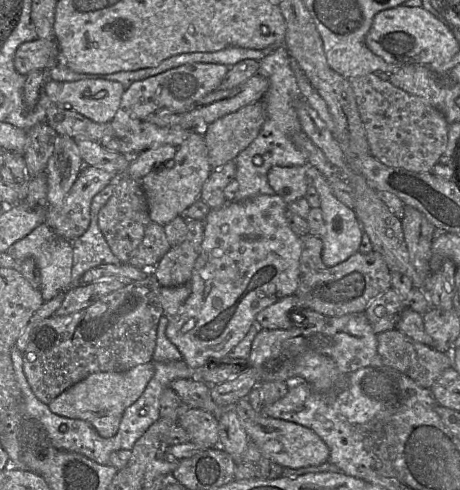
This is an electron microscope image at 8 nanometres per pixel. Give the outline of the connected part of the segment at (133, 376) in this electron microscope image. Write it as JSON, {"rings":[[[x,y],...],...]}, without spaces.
{"rings":[[[152,362],[137,365],[123,372],[93,373],[63,391],[48,407],[56,415],[87,421],[100,436],[110,438],[118,432],[124,411],[140,398],[153,376]]]}

